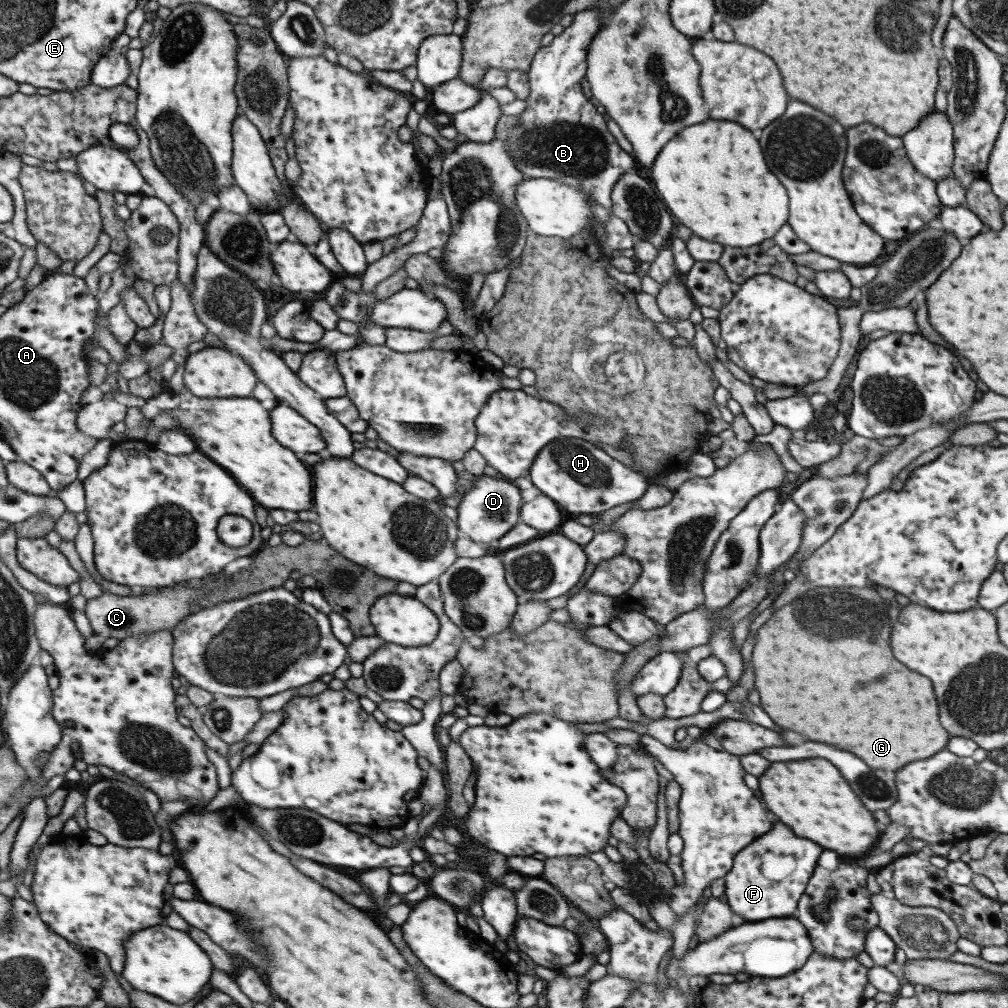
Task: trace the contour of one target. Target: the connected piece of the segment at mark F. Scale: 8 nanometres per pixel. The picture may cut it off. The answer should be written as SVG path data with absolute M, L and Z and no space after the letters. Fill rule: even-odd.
M773 822L771 830L761 834L761 838L755 838L755 842L749 842L749 846L734 855L732 867L723 877L724 895L729 908L745 922L791 917L796 912L795 904L804 892L805 882L811 876L819 854L821 846L793 836L793 832L781 822ZM777 868L783 870L783 878L771 876Z

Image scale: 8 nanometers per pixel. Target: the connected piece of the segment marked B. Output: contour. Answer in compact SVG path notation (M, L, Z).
M595 4L593 6L589 7L588 9L576 12L573 15L572 22L567 26L563 27L563 31L560 34L557 34L551 39L551 43L548 46L540 47L539 50L537 50L537 53L533 56L533 59L531 60L531 65L529 66L529 69L526 72L526 77L528 78L528 86L529 86L529 94L524 99L525 101L525 109L523 112L521 112L518 120L517 126L509 127L508 129L505 129L504 131L498 131L495 134L495 138L503 139L505 148L507 149L507 154L510 156L511 159L513 159L513 162L515 163L515 166L522 172L523 176L527 179L533 179L533 178L549 178L549 180L557 180L557 182L561 182L561 184L565 184L565 186L571 186L571 188L575 188L575 190L583 190L585 193L589 193L593 200L599 205L601 205L603 208L606 208L610 212L610 217L603 222L606 230L607 238L605 241L601 243L601 252L605 254L606 258L610 258L611 256L614 256L615 254L619 254L620 250L631 250L633 248L634 243L637 241L637 238L634 236L634 234L628 229L628 226L623 222L622 220L619 220L615 215L611 213L611 199L610 199L610 190L615 185L615 182L617 182L617 179L623 175L623 173L630 169L636 169L635 160L632 155L627 154L617 143L614 139L614 136L608 131L608 128L606 127L605 120L603 120L603 116L601 114L600 108L596 105L596 103L593 100L588 99L581 91L580 85L581 85L581 79L583 79L583 76L585 75L586 65L585 65L585 56L587 56L587 47L589 47L589 42L591 42L591 39L594 37L596 32L598 31L598 26L600 26L600 10L595 7Z

